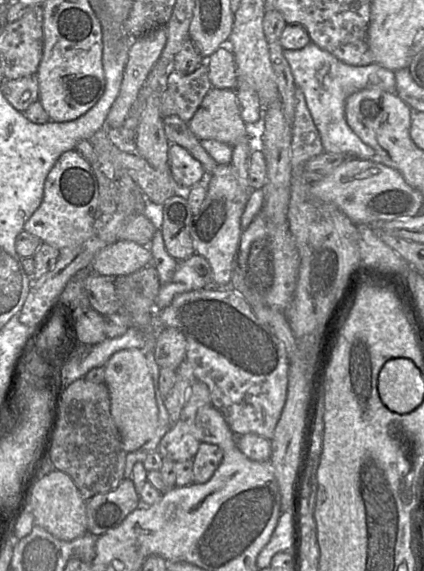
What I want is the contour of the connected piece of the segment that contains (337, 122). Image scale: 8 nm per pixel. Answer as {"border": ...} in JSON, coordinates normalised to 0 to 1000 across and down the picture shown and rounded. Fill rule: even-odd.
{"border":[[[736,72],[705,88],[670,86],[667,95],[684,114],[696,151],[710,154],[719,166],[724,187],[755,233],[764,264],[863,280],[882,275],[884,263],[861,252],[821,221],[814,210],[814,179],[825,166],[856,156],[932,163],[929,124],[889,110],[858,116],[821,114]]]}

